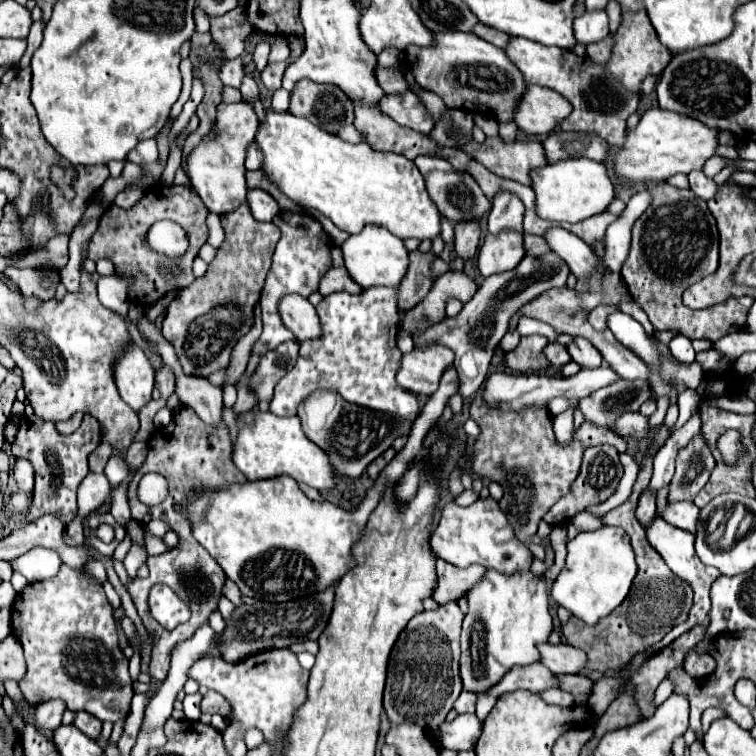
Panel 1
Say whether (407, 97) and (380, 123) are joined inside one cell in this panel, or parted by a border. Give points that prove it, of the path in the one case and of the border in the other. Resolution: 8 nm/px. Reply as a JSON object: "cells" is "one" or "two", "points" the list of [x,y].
{"cells":"two","points":[[378,106],[385,115],[391,117],[399,125],[429,135]]}

